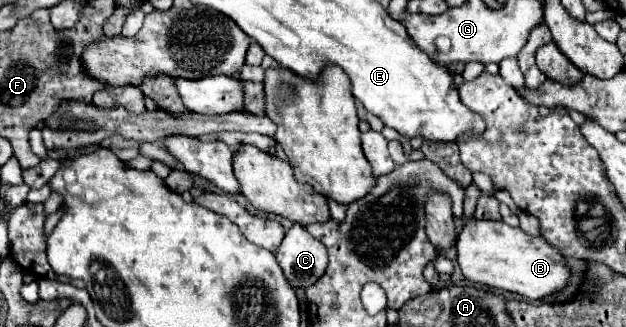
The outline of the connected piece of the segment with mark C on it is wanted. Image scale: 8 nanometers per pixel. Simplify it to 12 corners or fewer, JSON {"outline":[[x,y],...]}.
{"outline":[[298,224],[276,260],[292,288],[312,286],[328,266],[324,244]]}

